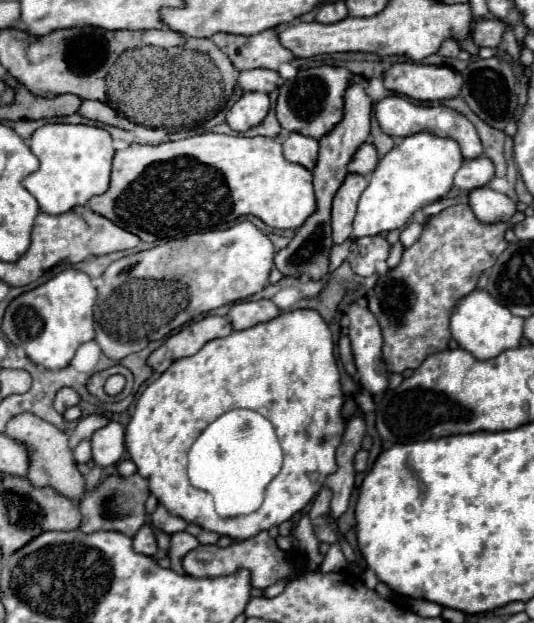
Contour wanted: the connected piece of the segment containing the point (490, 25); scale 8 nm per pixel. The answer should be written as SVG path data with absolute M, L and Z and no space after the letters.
M482 19L474 23L474 29L470 33L472 41L478 47L498 47L502 41L502 33L504 33L504 23L500 21L490 21L490 19Z

